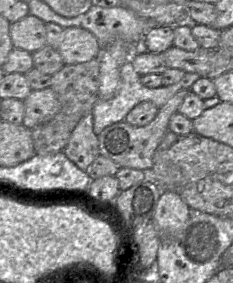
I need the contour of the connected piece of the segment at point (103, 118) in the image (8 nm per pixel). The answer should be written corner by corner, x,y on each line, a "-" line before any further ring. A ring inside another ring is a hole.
130,61
120,69
120,89
110,100
98,100
92,109
93,132
98,136
106,127
125,120
127,114
139,103
152,102
161,108
173,95
181,90
190,90
201,77
196,73
185,73
177,83
159,88
148,88
141,83

